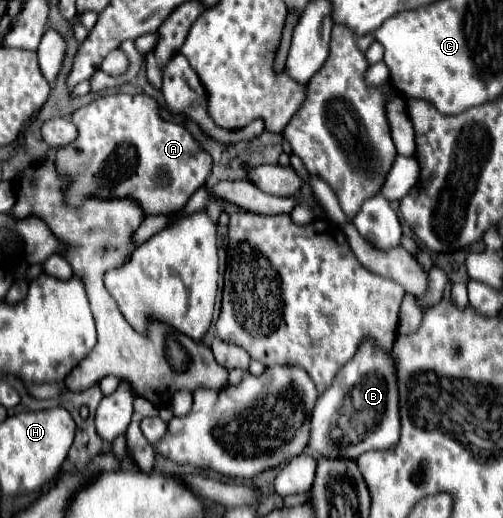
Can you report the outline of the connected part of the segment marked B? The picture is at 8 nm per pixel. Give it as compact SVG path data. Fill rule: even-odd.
M365 341L355 359L337 373L333 387L329 387L313 407L311 435L307 443L309 457L315 461L321 457L357 459L365 451L393 447L399 433L401 423L397 415L397 385L391 355L377 349L373 341Z

